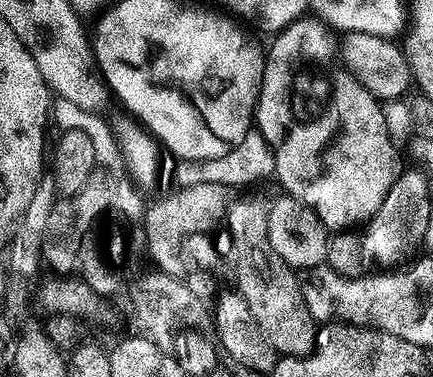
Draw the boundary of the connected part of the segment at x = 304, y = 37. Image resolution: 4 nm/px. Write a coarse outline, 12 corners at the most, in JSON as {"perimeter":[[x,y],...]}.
{"perimeter":[[318,19],[265,53],[254,124],[331,231],[401,174],[382,104]]}

